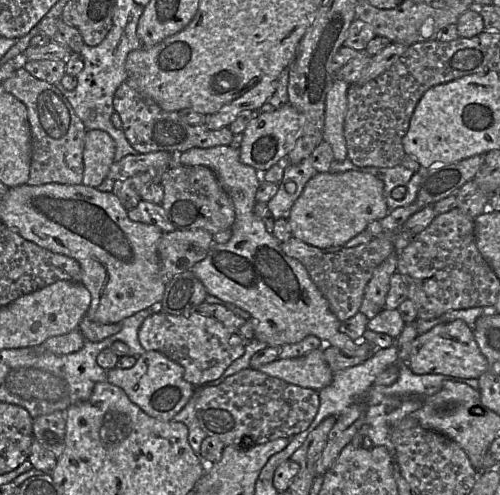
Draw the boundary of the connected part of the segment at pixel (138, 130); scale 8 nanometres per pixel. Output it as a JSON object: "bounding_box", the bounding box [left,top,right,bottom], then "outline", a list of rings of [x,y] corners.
{"bounding_box":[113,82,234,153],"outline":[[[123,82],[116,90],[113,107],[122,121],[122,131],[131,146],[138,153],[152,153],[167,151],[184,153],[191,148],[212,148],[216,146],[230,146],[234,134],[228,127],[210,130],[205,124],[189,125],[184,122],[178,112],[167,112],[157,105],[151,98]]]}

